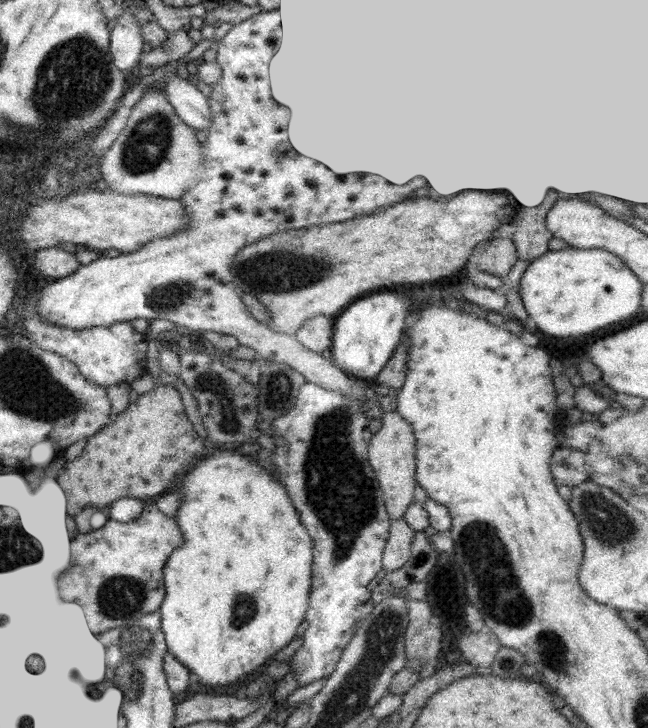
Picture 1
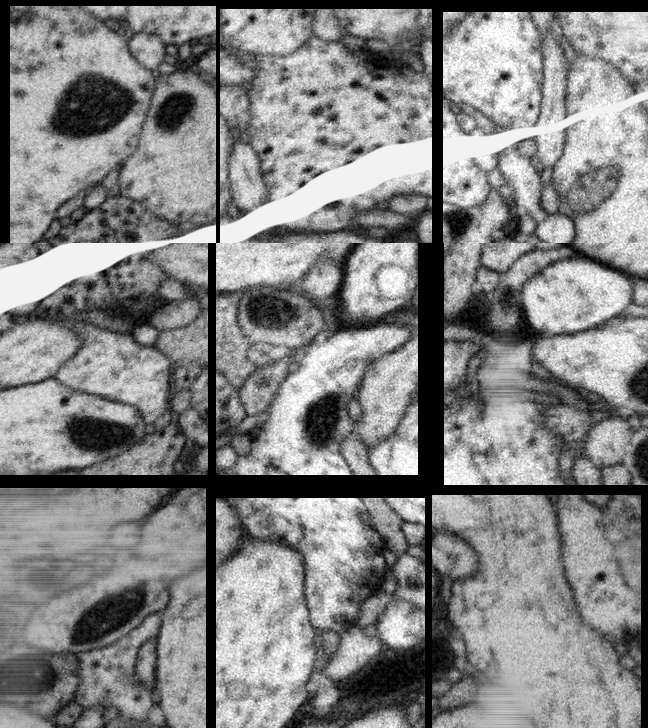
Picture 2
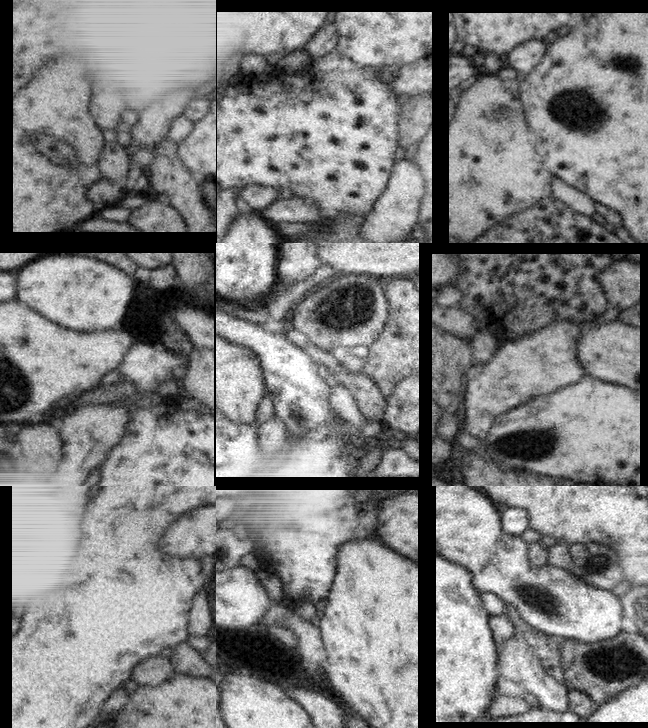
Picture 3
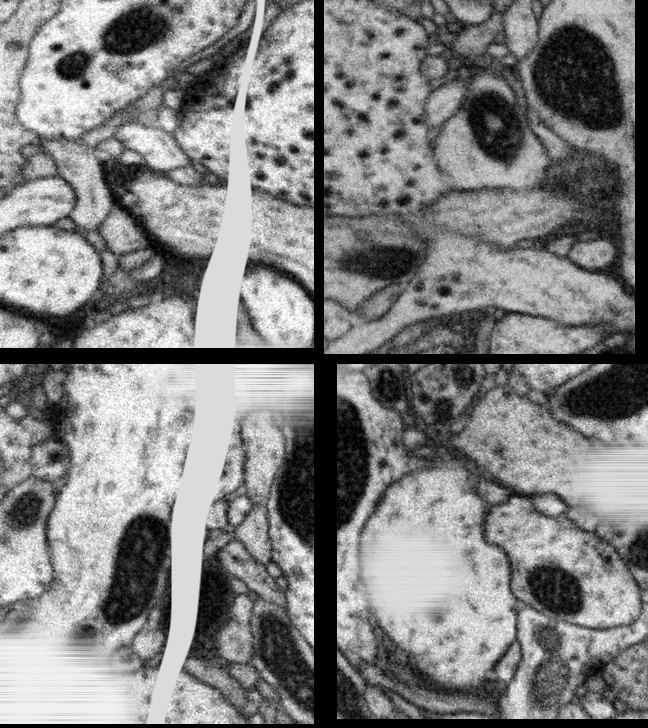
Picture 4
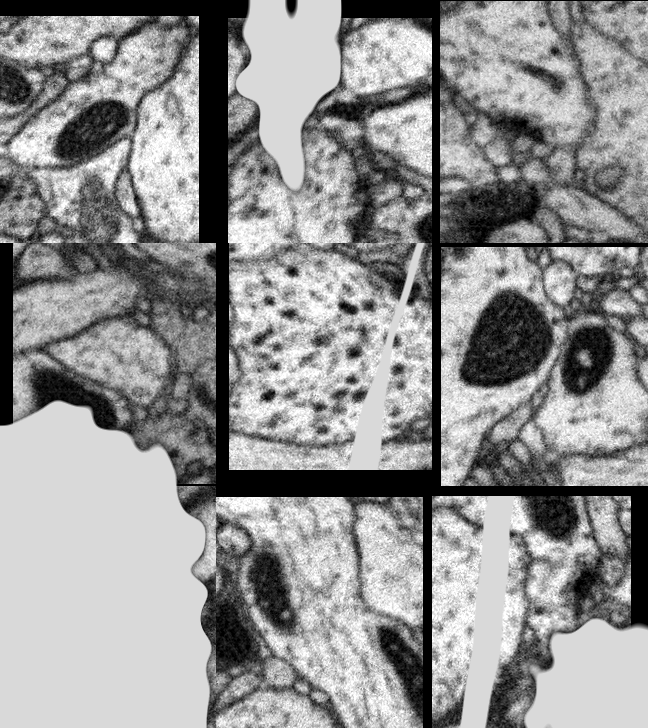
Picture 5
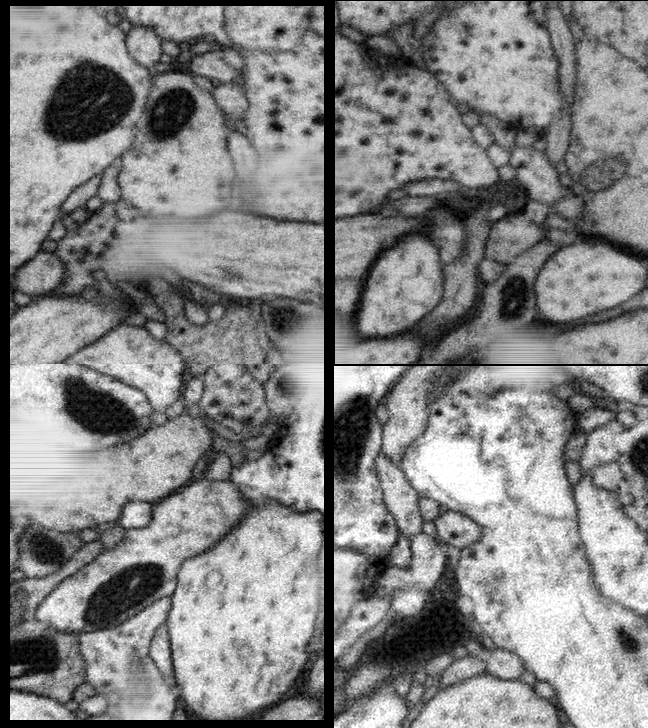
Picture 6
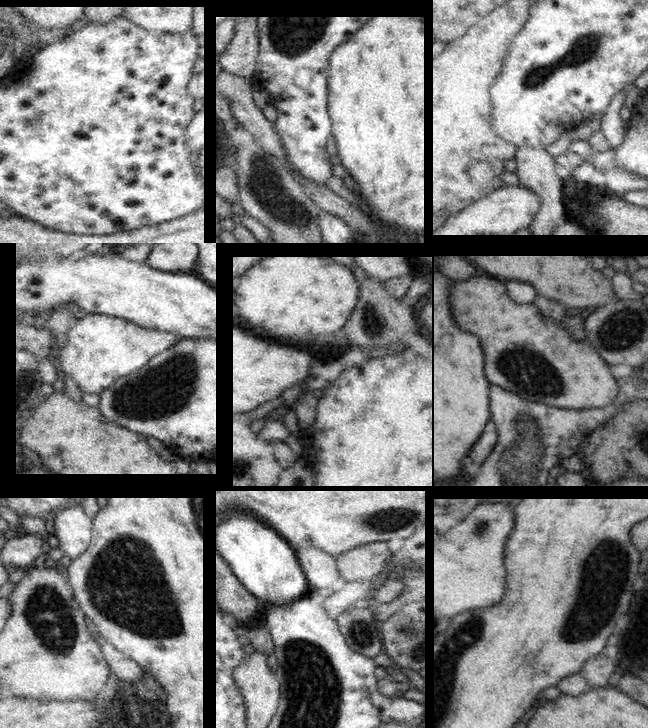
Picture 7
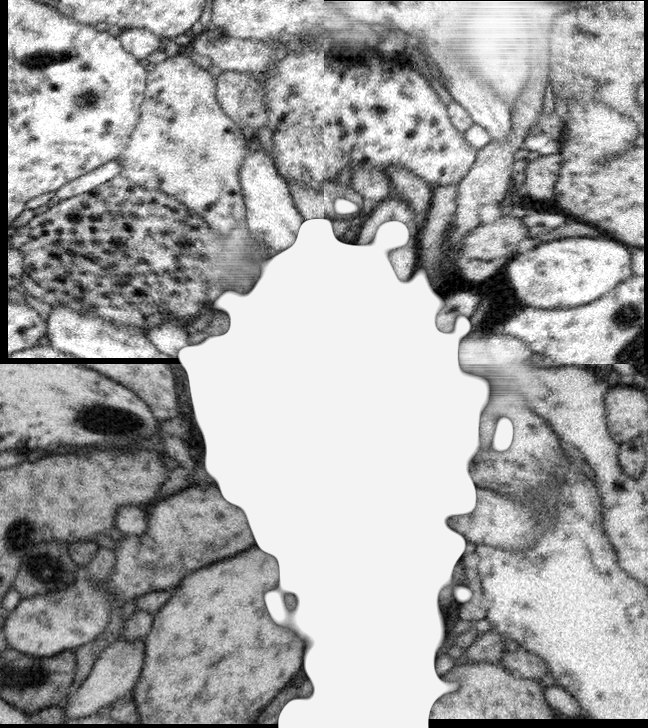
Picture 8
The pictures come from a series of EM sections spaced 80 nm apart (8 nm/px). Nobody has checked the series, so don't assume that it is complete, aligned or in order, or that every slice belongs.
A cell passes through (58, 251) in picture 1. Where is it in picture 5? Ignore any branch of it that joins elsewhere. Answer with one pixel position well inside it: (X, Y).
(38, 262)

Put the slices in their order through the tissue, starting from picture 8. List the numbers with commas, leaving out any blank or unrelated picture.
8, 3, 2, 6, 5, 7, 4, 1

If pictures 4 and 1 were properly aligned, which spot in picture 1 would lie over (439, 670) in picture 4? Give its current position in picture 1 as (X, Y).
(240, 677)

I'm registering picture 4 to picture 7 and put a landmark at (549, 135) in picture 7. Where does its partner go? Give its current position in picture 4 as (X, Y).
(89, 120)

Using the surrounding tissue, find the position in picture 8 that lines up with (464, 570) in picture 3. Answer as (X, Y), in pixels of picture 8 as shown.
(181, 573)

